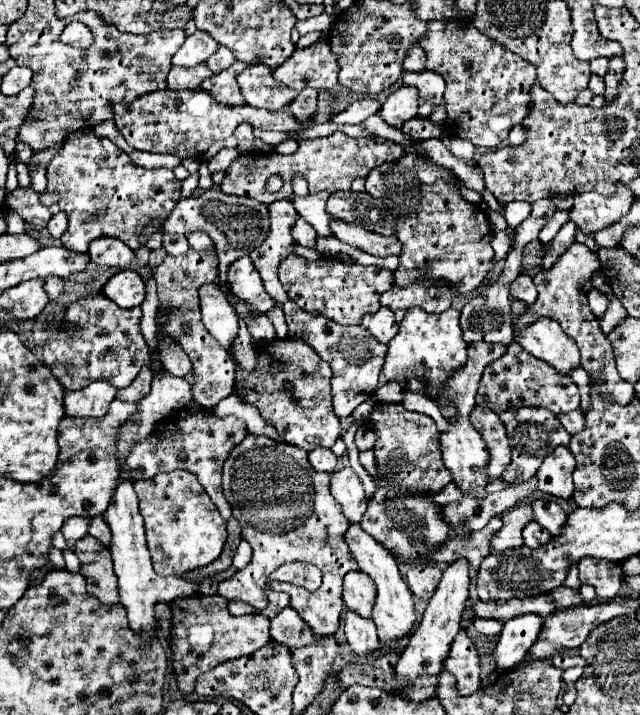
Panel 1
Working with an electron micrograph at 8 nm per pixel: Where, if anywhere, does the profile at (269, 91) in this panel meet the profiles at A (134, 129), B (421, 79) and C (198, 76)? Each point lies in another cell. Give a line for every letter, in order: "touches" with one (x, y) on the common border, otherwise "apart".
A: touches (264, 108)
B: apart
C: apart

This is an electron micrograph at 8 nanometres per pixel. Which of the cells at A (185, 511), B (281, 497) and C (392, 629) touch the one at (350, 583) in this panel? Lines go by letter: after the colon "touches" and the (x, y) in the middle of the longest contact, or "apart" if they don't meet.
A: apart
B: touches (342, 583)
C: touches (375, 588)

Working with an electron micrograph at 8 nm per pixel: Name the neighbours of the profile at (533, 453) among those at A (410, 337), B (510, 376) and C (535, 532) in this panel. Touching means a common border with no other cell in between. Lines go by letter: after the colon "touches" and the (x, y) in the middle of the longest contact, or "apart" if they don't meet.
A: apart
B: touches (529, 407)
C: apart

